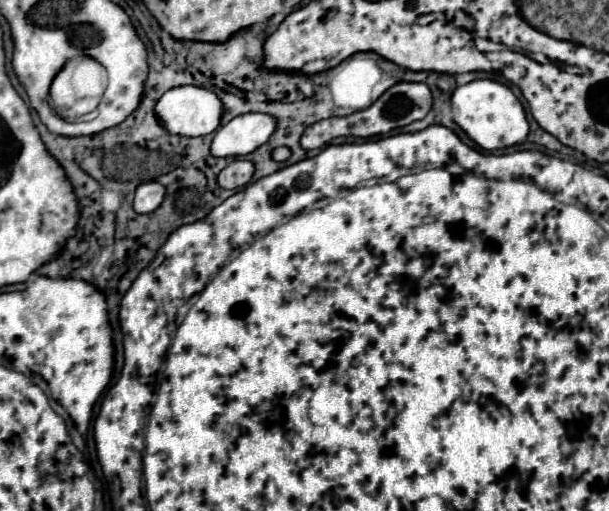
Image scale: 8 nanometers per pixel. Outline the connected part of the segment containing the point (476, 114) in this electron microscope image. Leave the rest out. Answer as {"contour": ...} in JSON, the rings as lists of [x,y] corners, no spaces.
{"contour":[[[473,80],[465,86],[459,86],[451,98],[453,118],[467,132],[467,136],[479,144],[483,150],[509,148],[513,144],[521,144],[527,140],[529,122],[525,110],[517,96],[495,80]]]}

